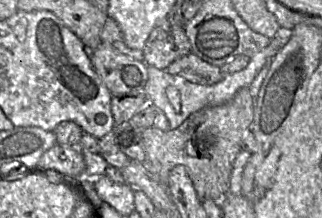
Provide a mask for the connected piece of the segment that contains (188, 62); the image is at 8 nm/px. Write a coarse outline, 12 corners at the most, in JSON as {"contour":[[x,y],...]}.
{"contour":[[192,52],[166,71],[199,85],[223,78],[220,67]]}

